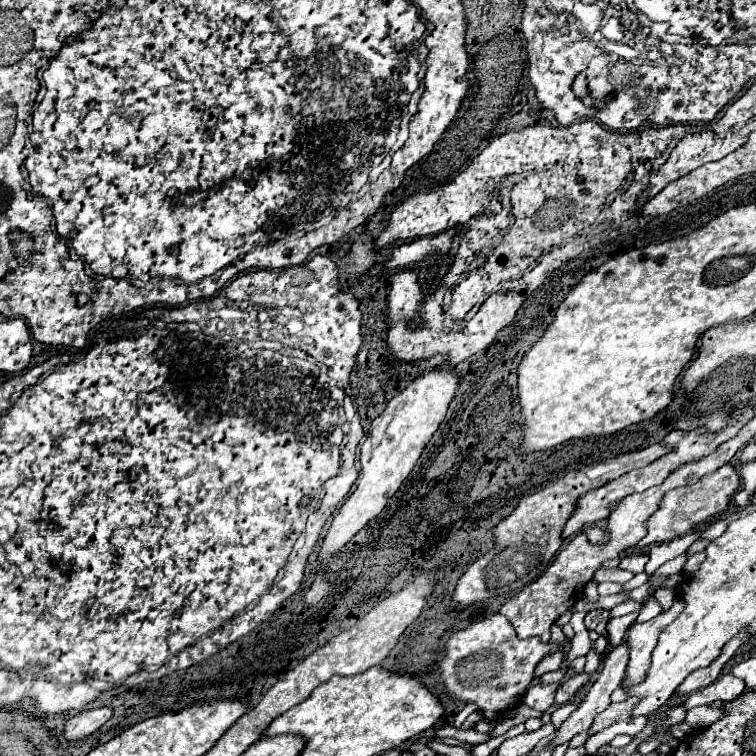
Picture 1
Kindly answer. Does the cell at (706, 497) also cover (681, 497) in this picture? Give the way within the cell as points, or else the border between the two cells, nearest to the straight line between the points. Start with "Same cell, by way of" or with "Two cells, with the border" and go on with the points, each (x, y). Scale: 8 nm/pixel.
Same cell, by way of (694, 497)

